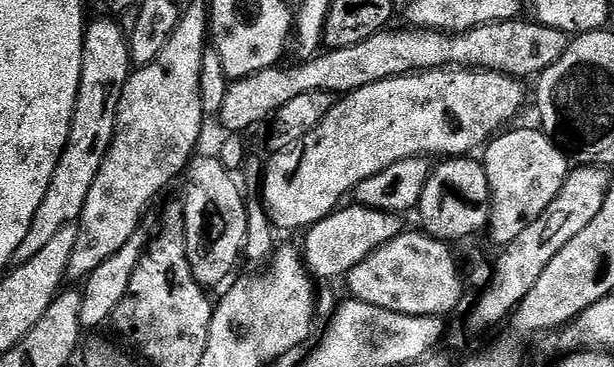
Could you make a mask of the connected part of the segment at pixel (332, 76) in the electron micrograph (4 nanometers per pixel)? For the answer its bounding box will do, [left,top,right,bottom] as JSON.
[219,17,571,133]

